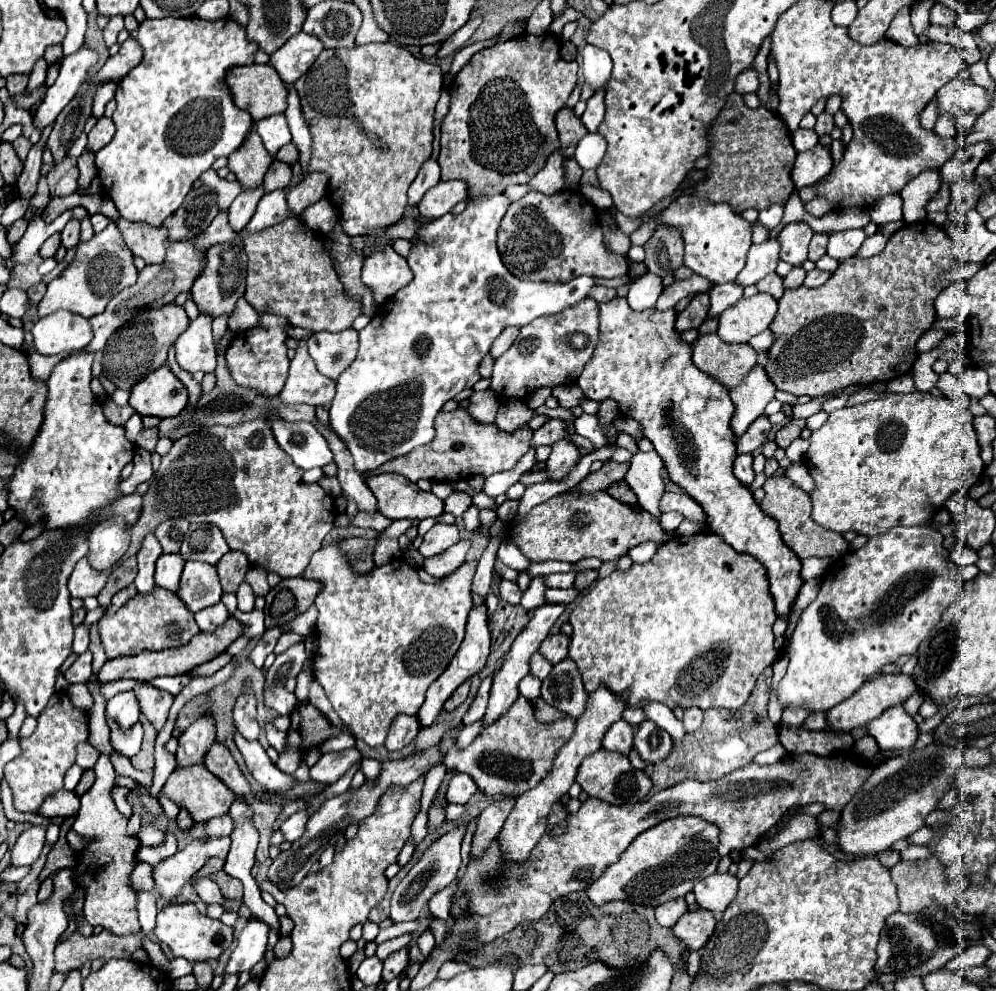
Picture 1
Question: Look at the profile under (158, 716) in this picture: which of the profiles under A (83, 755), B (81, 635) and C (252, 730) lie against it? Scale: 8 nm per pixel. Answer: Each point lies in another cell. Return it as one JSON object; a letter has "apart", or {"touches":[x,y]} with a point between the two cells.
{"A":"apart","B":"apart","C":"apart"}

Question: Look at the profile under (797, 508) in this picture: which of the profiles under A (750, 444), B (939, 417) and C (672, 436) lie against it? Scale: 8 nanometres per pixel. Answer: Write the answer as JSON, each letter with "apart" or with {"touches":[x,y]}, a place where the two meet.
{"A":"apart","B":{"touches":[817,522]},"C":{"touches":[779,532]}}

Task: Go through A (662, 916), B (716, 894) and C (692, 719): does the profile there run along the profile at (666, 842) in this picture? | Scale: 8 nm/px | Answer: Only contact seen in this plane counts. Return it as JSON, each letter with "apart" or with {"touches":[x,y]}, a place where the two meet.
{"A":{"touches":[669,900]},"B":{"touches":[702,878]},"C":"apart"}

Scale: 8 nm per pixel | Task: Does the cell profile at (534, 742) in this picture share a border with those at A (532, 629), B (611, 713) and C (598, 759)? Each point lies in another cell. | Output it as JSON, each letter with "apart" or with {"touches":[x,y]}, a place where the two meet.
{"A":{"touches":[500,716]},"B":{"touches":[551,762]},"C":"apart"}

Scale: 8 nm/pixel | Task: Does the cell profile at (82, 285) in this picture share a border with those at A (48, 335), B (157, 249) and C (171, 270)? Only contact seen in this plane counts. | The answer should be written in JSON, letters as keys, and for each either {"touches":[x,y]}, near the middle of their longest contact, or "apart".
{"A":{"touches":[68,311]},"B":{"touches":[124,240]},"C":{"touches":[115,296]}}

